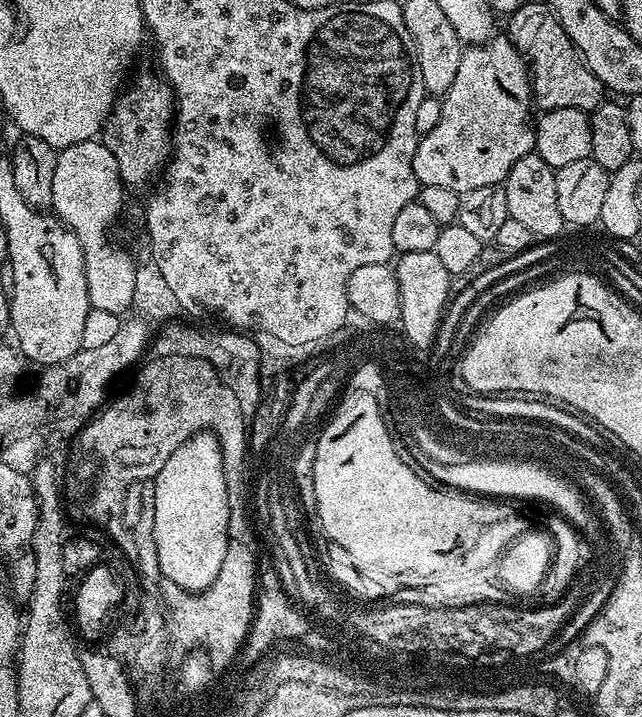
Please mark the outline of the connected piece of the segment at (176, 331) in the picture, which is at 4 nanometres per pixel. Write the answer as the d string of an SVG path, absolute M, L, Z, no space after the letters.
M177 322L165 323L156 336L151 339L149 349L145 353L145 362L172 362L173 357L192 356L208 360L216 369L222 371L223 379L229 384L228 392L238 406L241 419L251 420L263 399L264 388L261 387L260 352L251 335L228 328L213 333L210 330L192 328Z

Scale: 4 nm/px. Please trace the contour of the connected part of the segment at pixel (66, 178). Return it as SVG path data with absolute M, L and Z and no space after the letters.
M103 139L74 142L74 146L66 146L57 151L51 211L76 235L82 246L89 305L98 310L110 310L110 314L118 317L123 317L131 309L137 266L133 253L123 252L118 245L112 244L111 238L108 237L112 223L119 218L120 211L124 208L124 191L126 191L126 185L120 178L118 162L114 162L114 154L106 150Z

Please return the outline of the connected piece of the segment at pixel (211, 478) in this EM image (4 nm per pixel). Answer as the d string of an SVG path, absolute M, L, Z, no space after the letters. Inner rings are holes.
M197 430L181 439L180 445L159 465L160 473L154 486L154 546L158 552L158 566L163 579L174 582L185 593L199 593L211 586L222 570L228 546L230 513L228 510L228 487L222 466L220 441L215 435Z

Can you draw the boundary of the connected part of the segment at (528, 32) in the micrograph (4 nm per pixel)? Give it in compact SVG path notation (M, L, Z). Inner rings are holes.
M526 2L507 17L506 35L524 57L532 78L532 99L537 109L582 110L591 114L605 99L606 89L596 75L584 65L584 59L576 51L566 30L558 18L548 9L547 3Z

